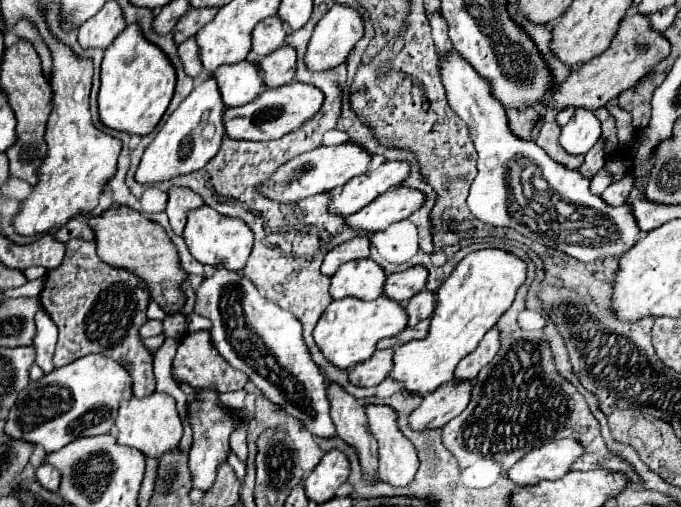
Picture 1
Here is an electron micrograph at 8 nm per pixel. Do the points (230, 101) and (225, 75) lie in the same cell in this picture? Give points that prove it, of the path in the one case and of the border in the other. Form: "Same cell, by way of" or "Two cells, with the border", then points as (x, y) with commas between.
Same cell, by way of (227, 88)

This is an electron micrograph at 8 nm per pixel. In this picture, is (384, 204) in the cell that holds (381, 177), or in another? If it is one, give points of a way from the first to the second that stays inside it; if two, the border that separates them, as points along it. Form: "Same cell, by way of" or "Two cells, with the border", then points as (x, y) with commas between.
Two cells, with the border (358, 211), (363, 209), (363, 207), (369, 206), (369, 203), (372, 203), (379, 195), (385, 194), (385, 191), (388, 191), (390, 188), (400, 186)

